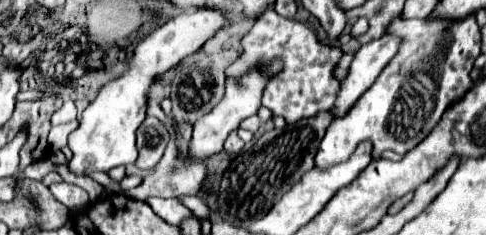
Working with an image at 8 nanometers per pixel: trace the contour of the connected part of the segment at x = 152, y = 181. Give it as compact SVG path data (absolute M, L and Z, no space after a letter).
M149 99L149 107L147 107L147 115L157 117L161 123L165 123L165 127L170 134L169 145L161 157L161 161L157 163L157 167L145 175L143 183L135 189L129 189L125 195L137 201L145 201L147 197L165 197L165 199L179 199L183 195L197 195L203 187L203 181L207 177L207 165L203 161L181 161L179 159L179 149L177 149L176 132L173 129L171 119L163 113L161 105L155 99Z

